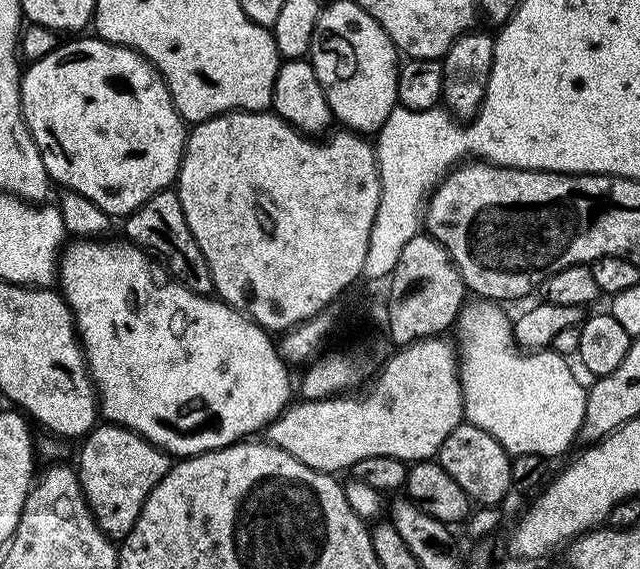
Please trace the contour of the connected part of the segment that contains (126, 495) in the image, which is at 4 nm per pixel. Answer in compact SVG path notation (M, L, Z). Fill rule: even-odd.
M98 424L82 440L76 473L95 522L108 538L122 541L133 529L145 499L171 466L170 454L123 425Z

